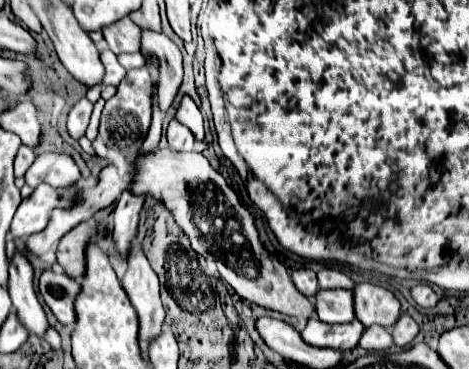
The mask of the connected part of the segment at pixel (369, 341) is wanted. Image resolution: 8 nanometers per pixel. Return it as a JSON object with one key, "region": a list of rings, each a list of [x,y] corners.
{"region":[[[367,327],[363,331],[363,337],[359,341],[359,345],[367,351],[385,351],[389,347],[393,347],[393,337],[385,327]]]}

